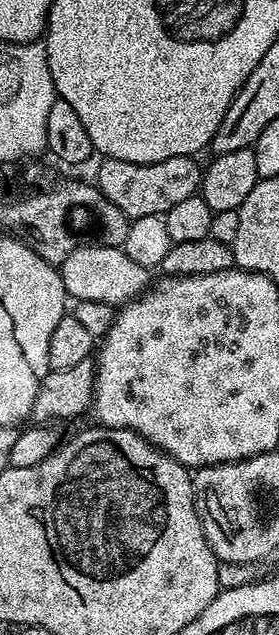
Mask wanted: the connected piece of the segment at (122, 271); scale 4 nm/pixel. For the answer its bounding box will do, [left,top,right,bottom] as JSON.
[59,243,150,307]

